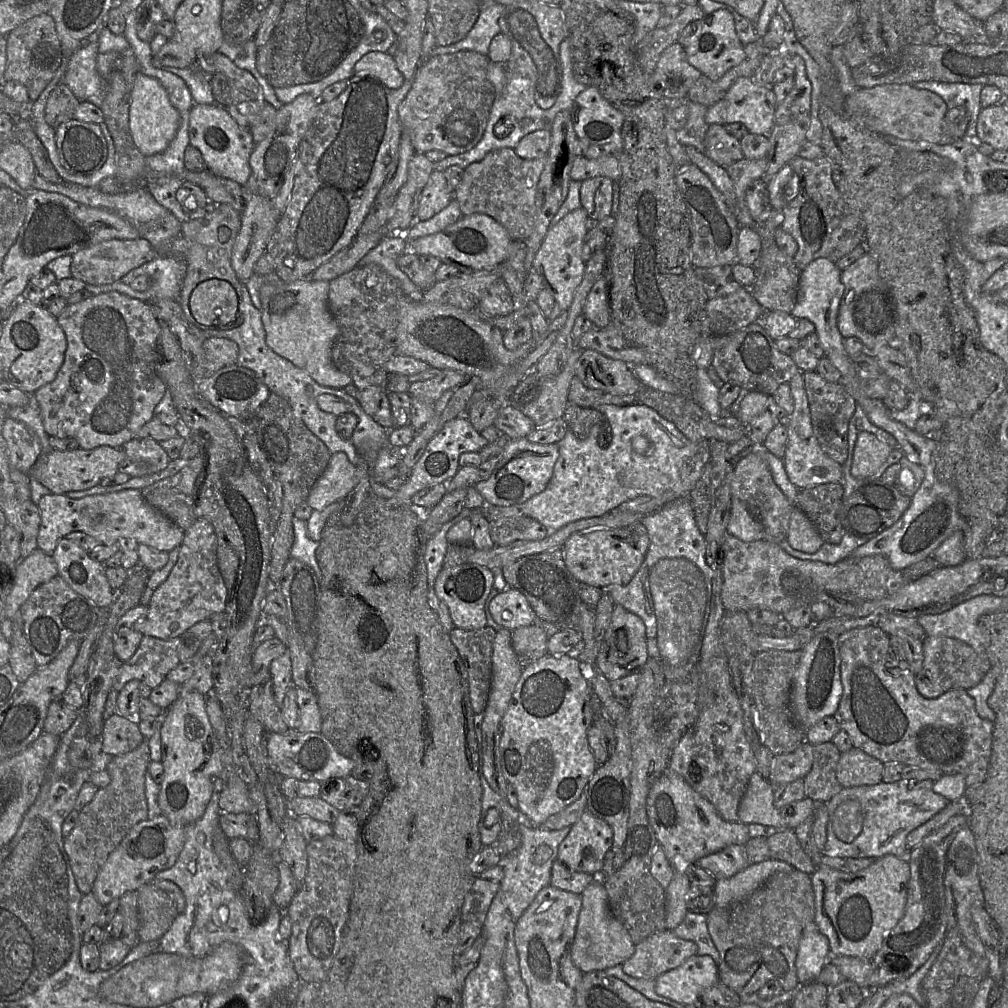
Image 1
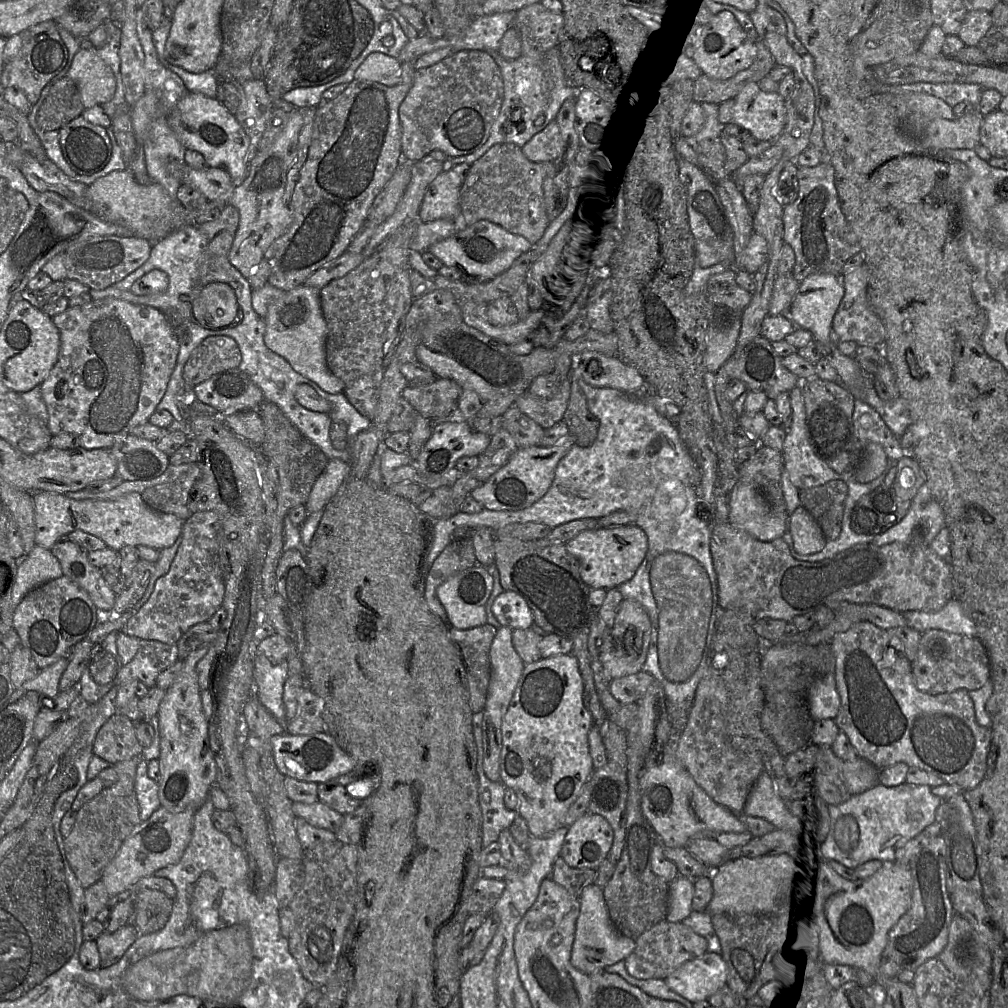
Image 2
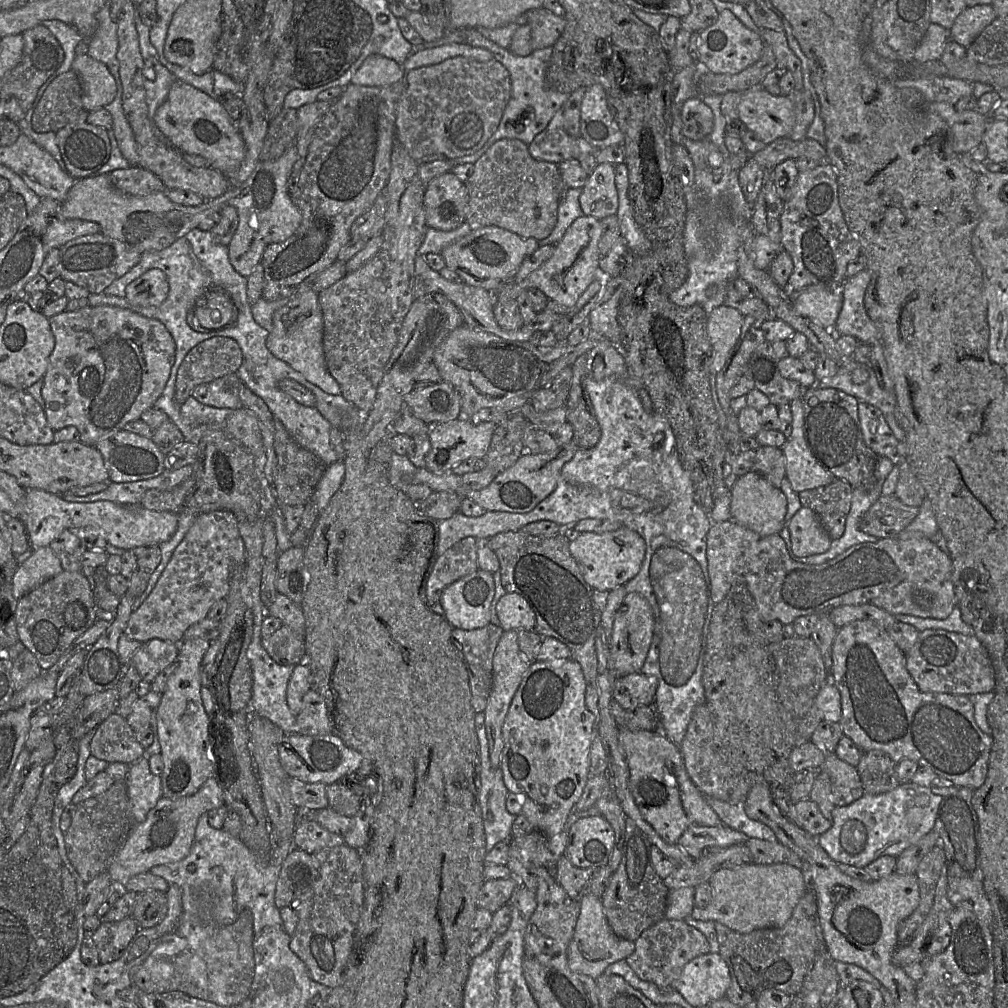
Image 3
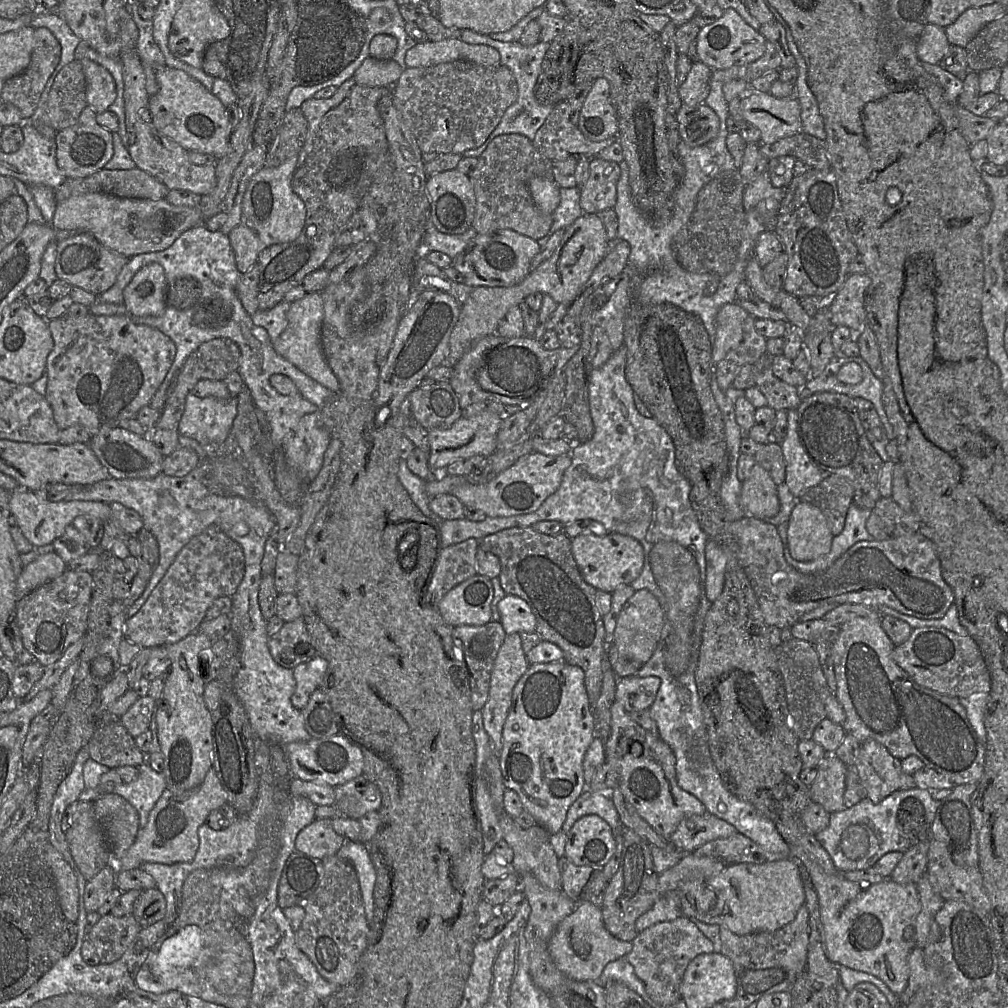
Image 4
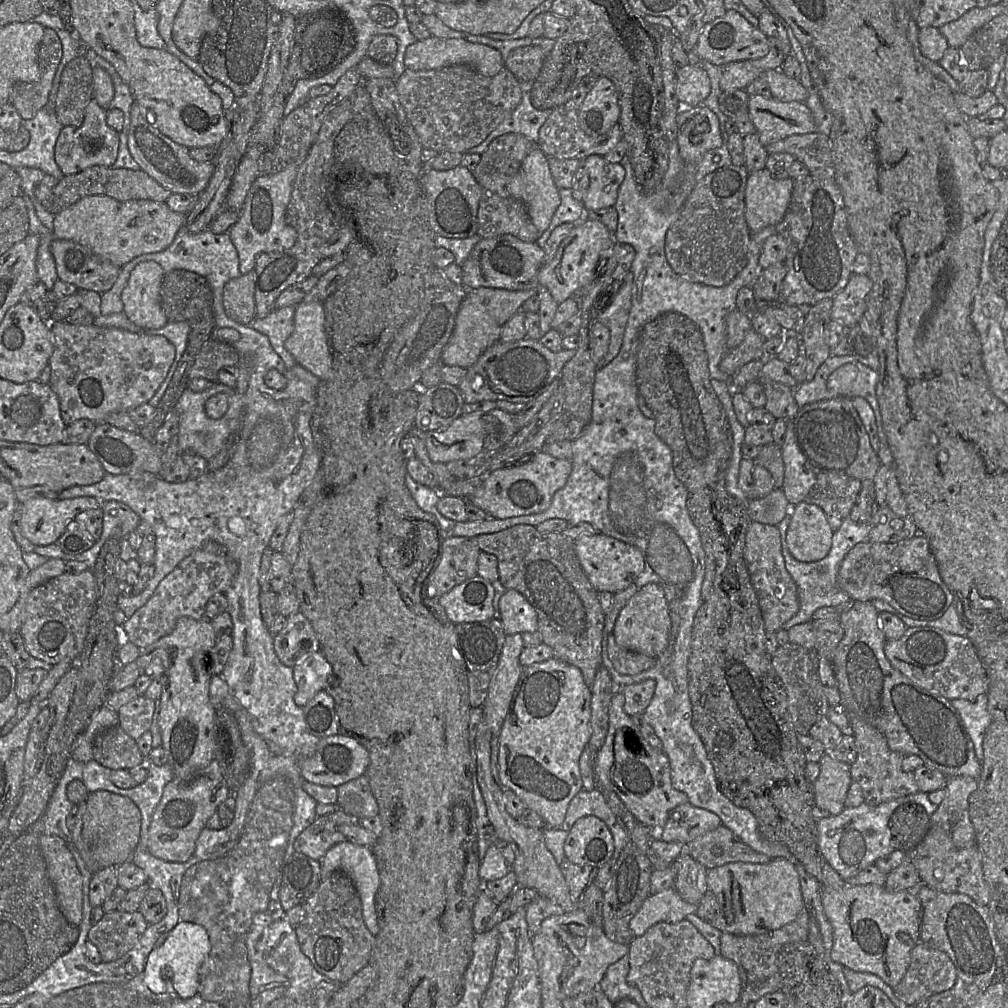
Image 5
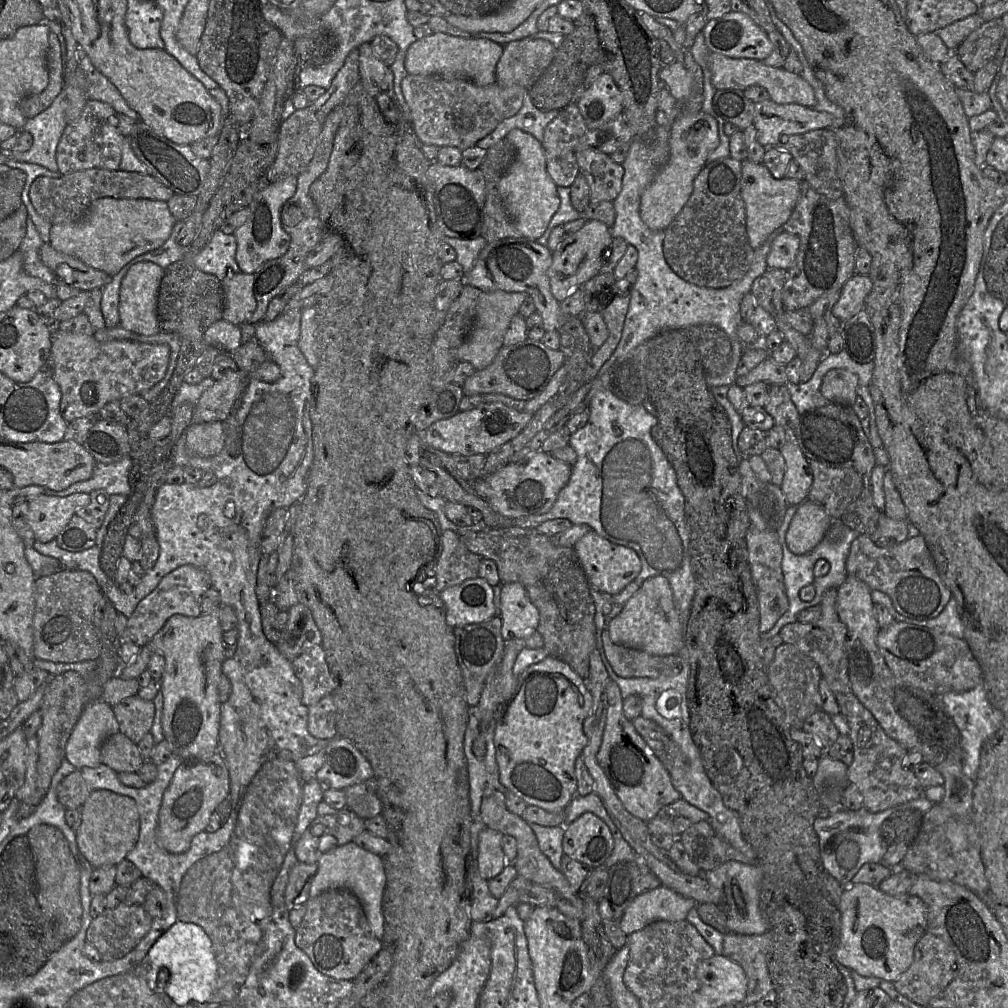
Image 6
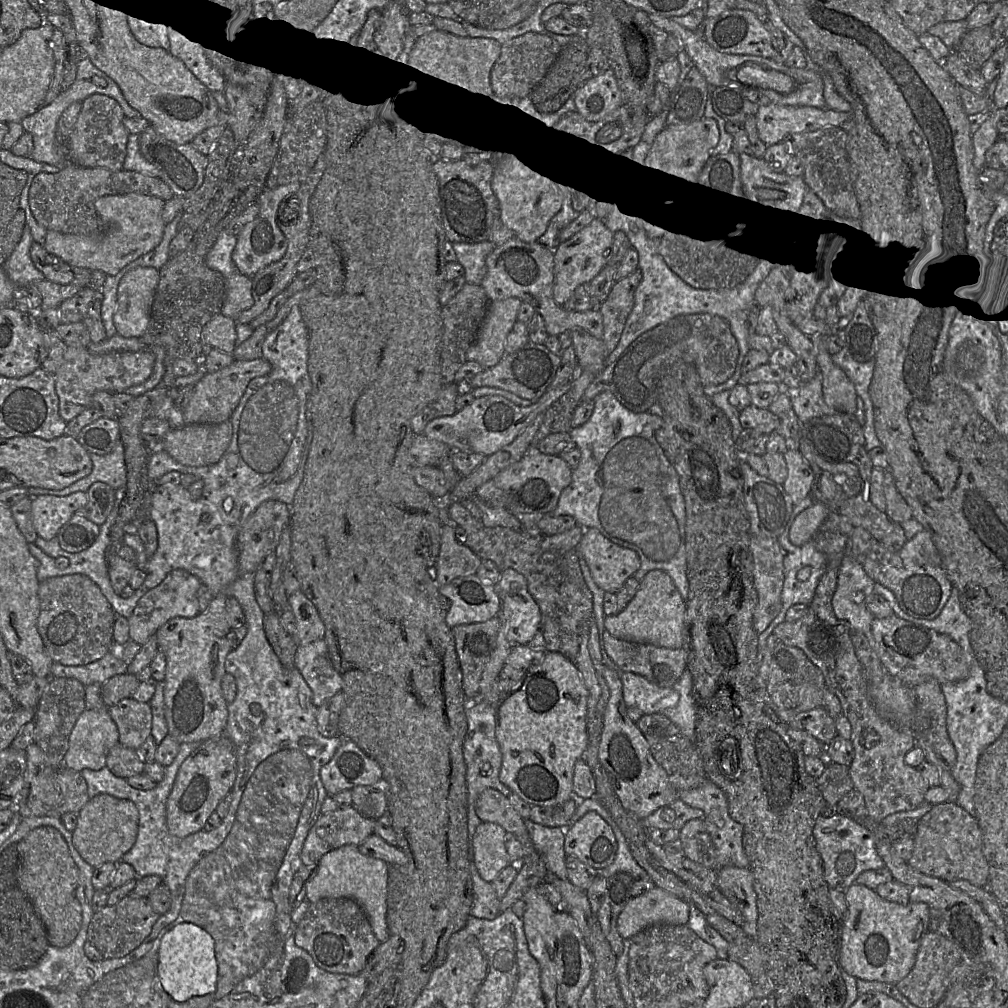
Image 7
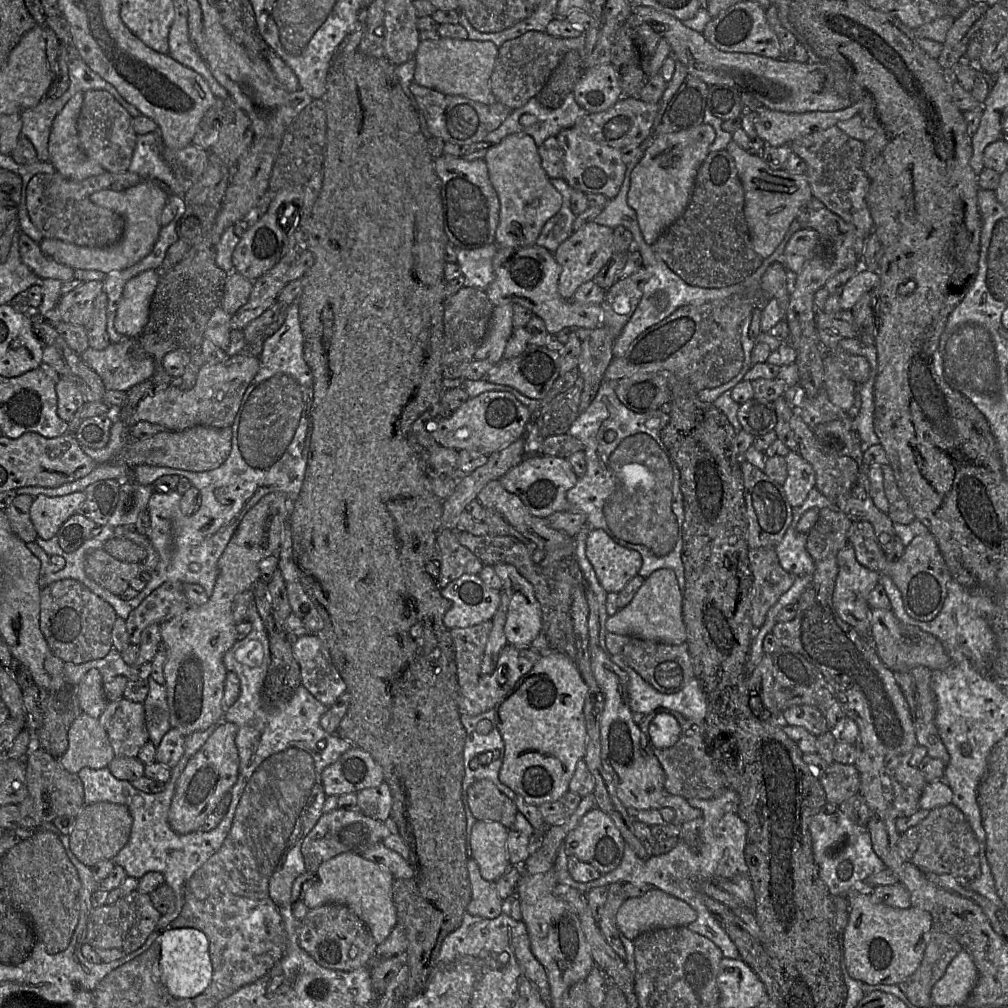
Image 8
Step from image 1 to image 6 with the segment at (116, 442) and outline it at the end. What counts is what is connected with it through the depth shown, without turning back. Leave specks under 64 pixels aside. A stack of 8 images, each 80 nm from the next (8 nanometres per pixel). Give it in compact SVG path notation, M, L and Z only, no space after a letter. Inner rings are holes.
M52 329L49 367L61 392L60 412L67 423L90 414L98 414L110 401L140 395L166 374L170 361L167 344L133 340L97 340L85 335Z

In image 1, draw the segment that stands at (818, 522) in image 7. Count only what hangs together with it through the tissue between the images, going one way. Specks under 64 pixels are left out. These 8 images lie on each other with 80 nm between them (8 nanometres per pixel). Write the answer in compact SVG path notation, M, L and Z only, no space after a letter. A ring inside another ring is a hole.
M797 506L791 513L787 540L793 549L805 553L815 553L824 544L814 524Z

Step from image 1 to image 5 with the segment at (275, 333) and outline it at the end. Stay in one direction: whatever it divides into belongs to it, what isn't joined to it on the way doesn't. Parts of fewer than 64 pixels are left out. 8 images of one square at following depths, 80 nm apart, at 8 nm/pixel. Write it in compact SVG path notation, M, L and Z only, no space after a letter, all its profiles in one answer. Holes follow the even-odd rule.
M301 301L296 305L294 330L285 341L285 348L298 364L321 381L332 378L333 351L326 331L322 302Z

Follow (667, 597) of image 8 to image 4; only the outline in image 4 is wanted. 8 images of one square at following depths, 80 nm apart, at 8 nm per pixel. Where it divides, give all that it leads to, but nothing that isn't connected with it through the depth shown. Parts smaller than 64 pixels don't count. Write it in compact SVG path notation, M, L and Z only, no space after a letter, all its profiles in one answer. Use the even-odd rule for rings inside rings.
M647 589L635 591L618 616L612 644L623 658L644 665L656 649L663 626L664 612L657 598Z

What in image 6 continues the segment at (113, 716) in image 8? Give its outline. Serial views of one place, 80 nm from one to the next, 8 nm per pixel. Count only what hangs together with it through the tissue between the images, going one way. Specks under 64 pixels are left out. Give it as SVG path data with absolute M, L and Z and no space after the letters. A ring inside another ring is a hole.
M138 695L128 697L113 706L113 712L119 723L119 731L135 744L151 732L154 721L155 705Z

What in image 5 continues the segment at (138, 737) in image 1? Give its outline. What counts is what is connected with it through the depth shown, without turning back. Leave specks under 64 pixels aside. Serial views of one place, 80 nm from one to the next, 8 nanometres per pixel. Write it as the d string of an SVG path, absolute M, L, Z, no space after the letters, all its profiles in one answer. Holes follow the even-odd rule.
M120 725L102 730L95 737L93 755L95 761L111 770L129 770L149 760Z

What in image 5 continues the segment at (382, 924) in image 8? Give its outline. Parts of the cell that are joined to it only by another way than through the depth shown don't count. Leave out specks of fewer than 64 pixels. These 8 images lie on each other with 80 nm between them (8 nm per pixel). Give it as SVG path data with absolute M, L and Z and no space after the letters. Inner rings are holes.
M344 841L330 848L320 862L321 880L335 871L342 871L353 880L361 899L364 922L376 936L380 930L376 908L380 875L370 847Z

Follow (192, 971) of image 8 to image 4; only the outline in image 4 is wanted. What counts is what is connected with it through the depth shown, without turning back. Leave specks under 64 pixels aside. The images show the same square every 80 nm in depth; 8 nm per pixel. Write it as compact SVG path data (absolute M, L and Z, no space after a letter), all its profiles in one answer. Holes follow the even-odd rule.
M188 925L170 936L163 936L153 945L151 953L137 974L138 986L151 993L178 991L181 974L189 970L203 948L202 931L196 925Z

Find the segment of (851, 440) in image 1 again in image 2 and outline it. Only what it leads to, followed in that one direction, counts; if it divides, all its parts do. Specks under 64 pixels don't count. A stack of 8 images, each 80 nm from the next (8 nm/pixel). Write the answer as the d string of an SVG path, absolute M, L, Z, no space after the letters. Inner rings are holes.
M856 400L853 413L853 424L861 449L869 443L880 444L890 460L898 461L908 454L897 437L886 425L880 414L869 404Z

